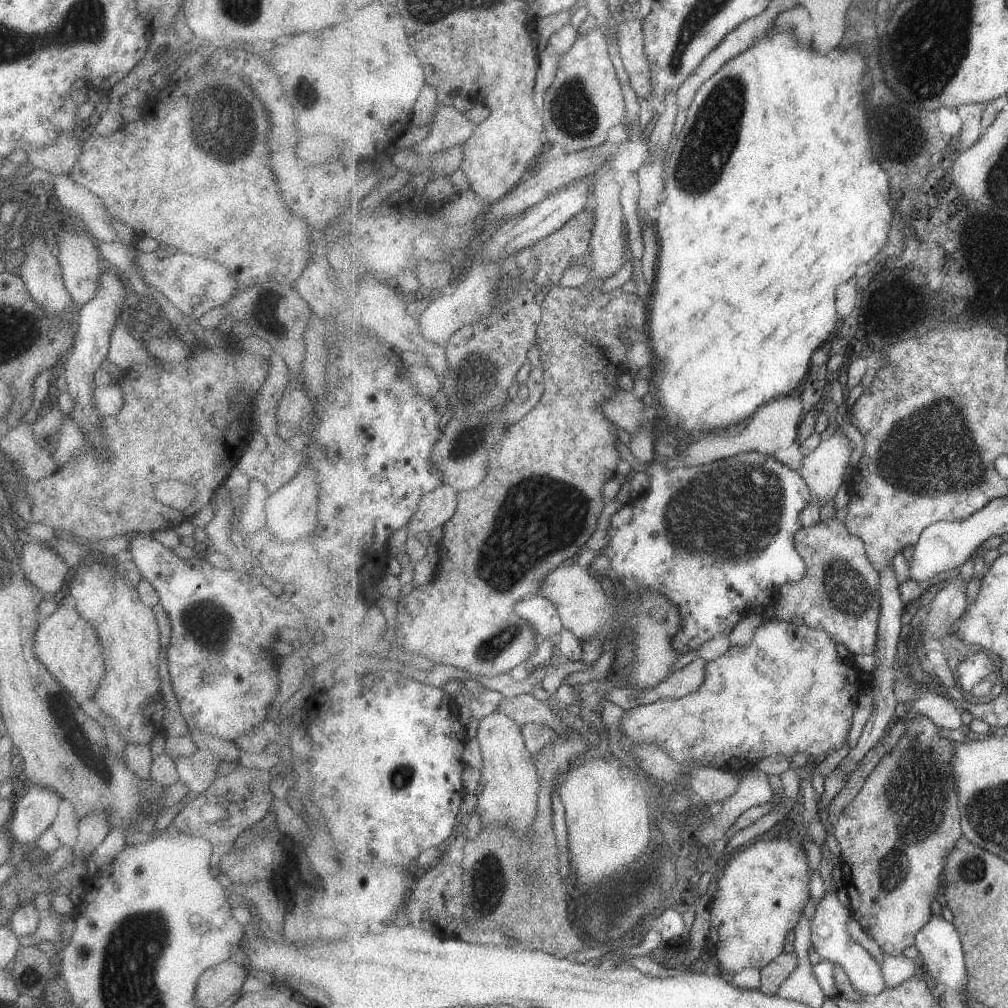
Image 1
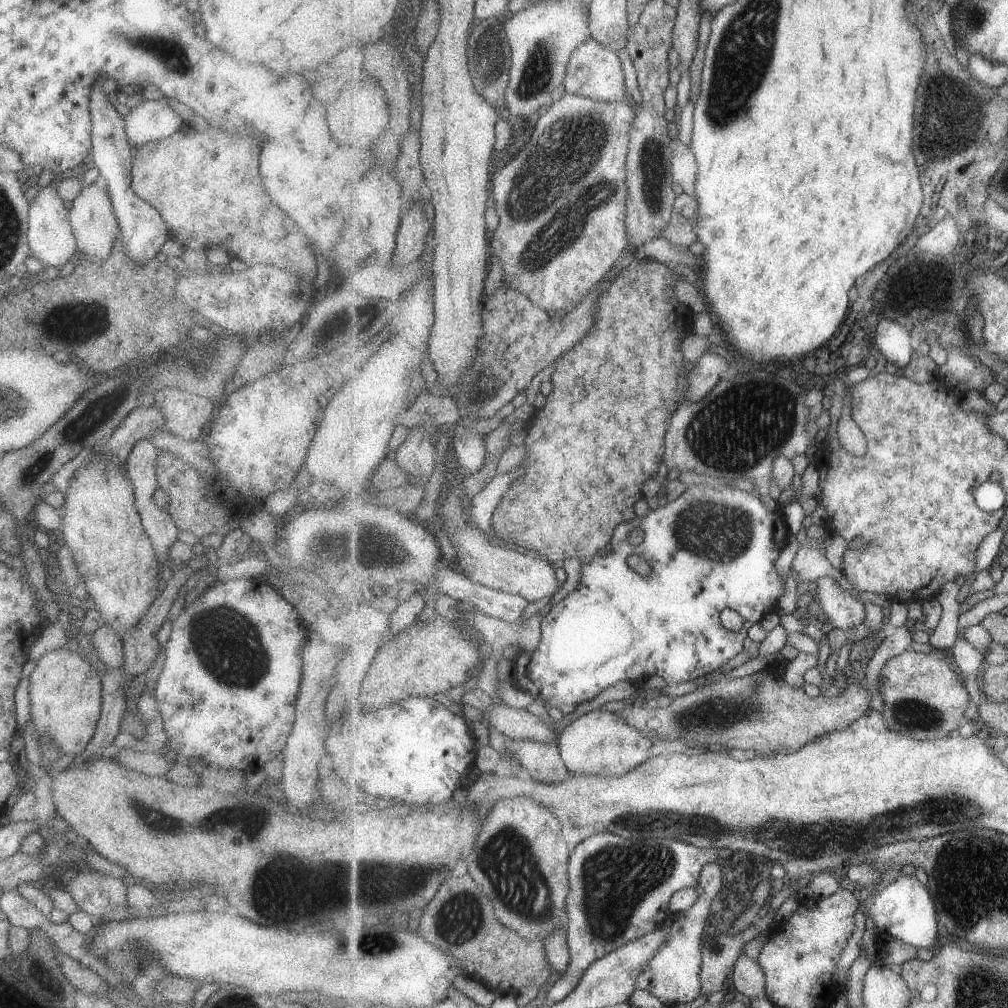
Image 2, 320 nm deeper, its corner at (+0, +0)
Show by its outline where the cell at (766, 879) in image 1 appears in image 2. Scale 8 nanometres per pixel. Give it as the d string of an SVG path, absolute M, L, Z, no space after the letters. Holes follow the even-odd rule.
M741 955L734 964L732 977L740 993L750 999L767 998L766 974L758 960Z

